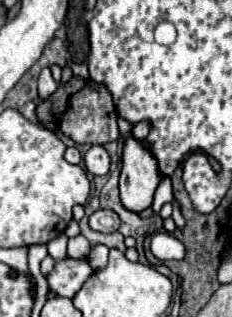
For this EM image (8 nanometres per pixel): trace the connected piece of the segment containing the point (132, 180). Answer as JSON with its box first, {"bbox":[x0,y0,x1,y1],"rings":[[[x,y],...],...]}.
{"bbox":[119,118,161,212],"rings":[[[119,118],[119,130],[125,138],[123,148],[123,168],[121,168],[121,180],[119,180],[119,192],[121,192],[121,204],[131,212],[143,212],[151,208],[155,188],[159,186],[161,174],[157,170],[157,162],[153,162],[153,156],[141,142],[131,138],[131,124]]]}

